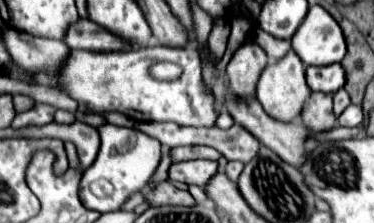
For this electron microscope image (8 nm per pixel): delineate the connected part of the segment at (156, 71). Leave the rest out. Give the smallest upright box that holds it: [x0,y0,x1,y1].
[149,62,181,80]

